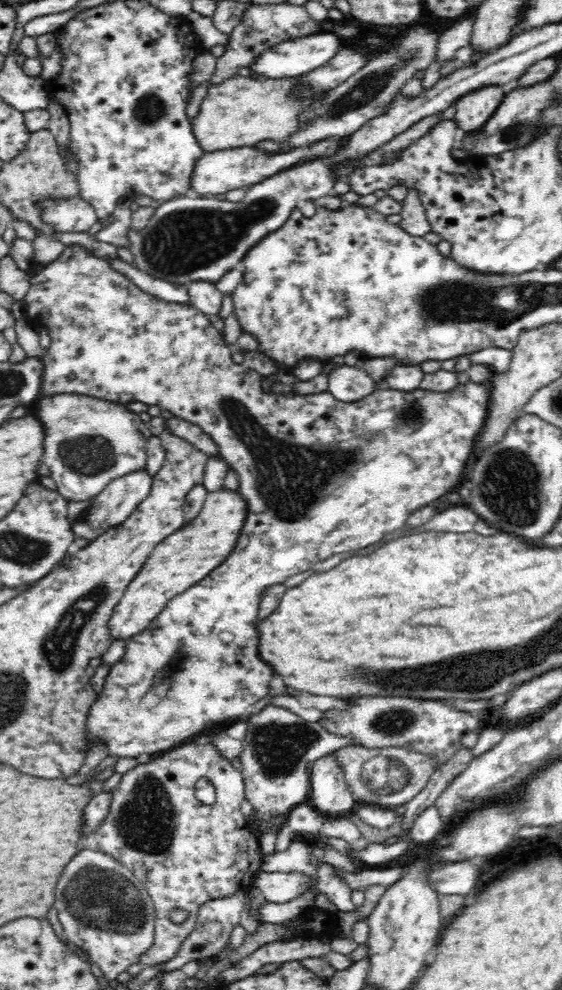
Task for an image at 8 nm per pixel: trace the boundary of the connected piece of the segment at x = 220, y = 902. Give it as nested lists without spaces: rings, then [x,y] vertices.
[[[245,891],[235,892],[231,897],[205,902],[197,913],[198,920],[194,930],[186,937],[186,940],[182,942],[176,956],[173,956],[172,960],[163,964],[164,972],[167,973],[181,969],[184,964],[188,964],[191,960],[201,961],[208,957],[213,957],[214,955],[219,957],[226,956],[229,952],[226,948],[226,944],[228,944],[228,940],[230,940],[232,931],[240,925],[240,917],[246,909],[246,902]]]

